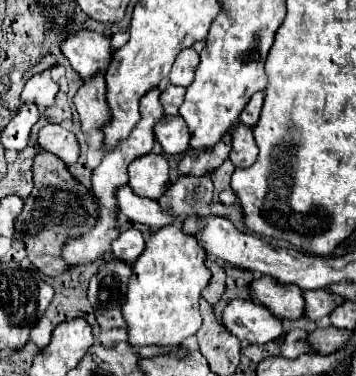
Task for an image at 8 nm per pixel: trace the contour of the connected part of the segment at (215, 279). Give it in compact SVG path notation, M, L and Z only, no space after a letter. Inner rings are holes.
M208 256L208 258L206 258L206 266L208 266L208 270L212 272L212 280L210 280L210 284L204 288L202 298L204 298L208 304L216 304L216 302L222 298L222 294L224 294L226 274L224 274L224 268L220 266L220 262L218 262L214 256Z

